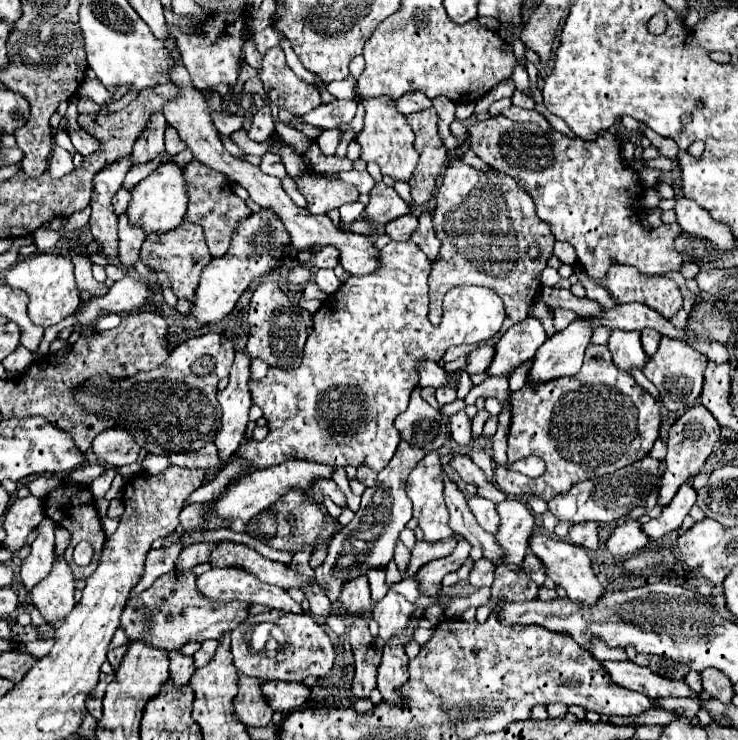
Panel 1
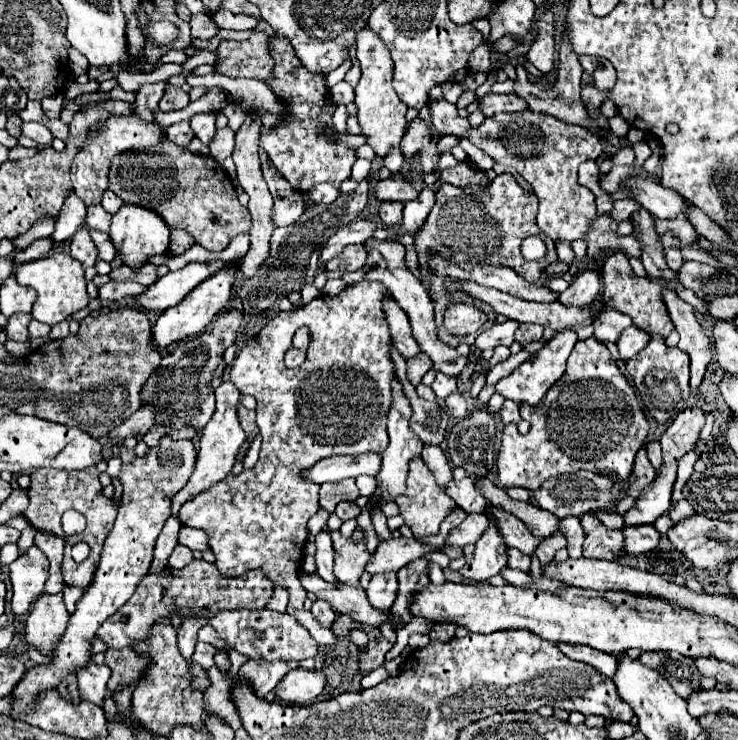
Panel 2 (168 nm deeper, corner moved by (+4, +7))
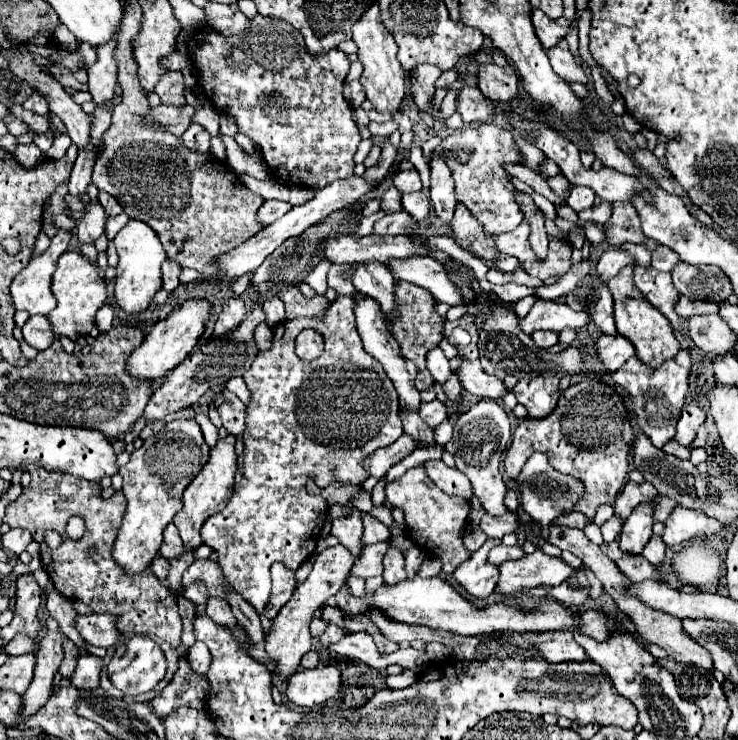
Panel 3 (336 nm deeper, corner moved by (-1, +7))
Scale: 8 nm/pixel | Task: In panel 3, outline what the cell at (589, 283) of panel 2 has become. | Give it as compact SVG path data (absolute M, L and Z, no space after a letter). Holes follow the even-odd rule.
M610 249L610 251L602 253L602 257L598 259L596 273L602 281L610 281L622 267L632 265L632 263L634 263L634 259L628 253L624 253L622 249Z

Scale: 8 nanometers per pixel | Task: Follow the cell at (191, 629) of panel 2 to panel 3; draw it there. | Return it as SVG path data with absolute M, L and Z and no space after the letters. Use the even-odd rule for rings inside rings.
M192 583L192 585L188 585L188 587L182 591L182 595L184 595L188 601L194 603L198 615L206 615L206 597L208 597L206 585Z

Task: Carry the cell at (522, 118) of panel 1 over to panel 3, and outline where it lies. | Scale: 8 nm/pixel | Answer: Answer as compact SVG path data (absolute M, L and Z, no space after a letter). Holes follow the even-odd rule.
M462 87L458 113L462 113L464 123L476 123L476 121L488 121L490 117L494 117L496 109L494 109L494 101L486 99L478 87Z

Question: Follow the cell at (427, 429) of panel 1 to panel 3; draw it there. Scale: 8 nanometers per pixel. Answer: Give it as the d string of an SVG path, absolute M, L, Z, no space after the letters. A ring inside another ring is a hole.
M434 399L434 401L430 401L430 403L422 403L418 413L420 413L422 421L424 421L428 427L432 427L432 429L436 429L442 421L448 419L448 409L446 409L446 405L440 403L438 399Z

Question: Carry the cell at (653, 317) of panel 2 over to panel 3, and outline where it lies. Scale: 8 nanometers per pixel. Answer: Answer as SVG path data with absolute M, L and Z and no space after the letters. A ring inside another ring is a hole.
M628 265L616 277L612 277L608 281L608 287L614 297L616 329L620 335L624 335L634 343L638 359L642 359L650 367L658 367L662 361L672 359L678 353L680 343L672 331L670 321L666 321L666 317L654 305L650 305L650 301L646 301L642 293L638 293L638 287L634 285L634 265Z

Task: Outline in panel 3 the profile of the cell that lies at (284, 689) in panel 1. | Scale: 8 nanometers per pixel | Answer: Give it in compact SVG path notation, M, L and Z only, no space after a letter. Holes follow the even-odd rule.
M332 665L302 669L288 679L286 697L290 703L306 709L318 709L340 689L340 671Z

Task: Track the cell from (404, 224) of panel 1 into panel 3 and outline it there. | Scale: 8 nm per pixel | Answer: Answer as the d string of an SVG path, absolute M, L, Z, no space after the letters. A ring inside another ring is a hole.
M390 187L384 195L382 195L382 211L384 213L396 213L396 211L402 211L402 193L396 189L396 187Z

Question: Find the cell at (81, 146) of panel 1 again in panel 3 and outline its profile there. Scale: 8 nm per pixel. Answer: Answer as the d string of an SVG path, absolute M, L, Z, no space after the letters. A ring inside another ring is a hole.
M14 105L12 107L12 113L16 113L20 119L24 119L34 133L44 133L46 135L46 133L52 131L50 129L50 123L48 123L48 117L40 117L36 113L30 113L30 111L22 109L22 105Z

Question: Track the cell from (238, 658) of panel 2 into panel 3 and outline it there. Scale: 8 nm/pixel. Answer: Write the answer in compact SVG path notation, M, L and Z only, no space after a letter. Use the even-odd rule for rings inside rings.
M228 591L228 603L232 607L232 613L238 619L238 625L242 627L249 635L252 644L258 645L264 641L264 631L262 631L262 623L260 623L260 615L252 609L252 605L248 601L244 601L238 593Z

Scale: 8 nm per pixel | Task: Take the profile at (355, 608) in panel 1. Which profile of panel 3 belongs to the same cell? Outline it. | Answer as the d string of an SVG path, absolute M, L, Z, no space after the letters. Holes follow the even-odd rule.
M334 505L330 507L330 515L332 515L332 535L338 539L340 545L346 545L354 557L354 561L358 561L364 545L362 545L362 519L360 519L360 511L354 507L344 507L344 505Z

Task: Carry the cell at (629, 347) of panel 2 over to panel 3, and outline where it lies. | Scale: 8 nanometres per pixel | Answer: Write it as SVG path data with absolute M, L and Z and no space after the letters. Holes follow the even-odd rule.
M602 335L596 343L598 349L598 359L604 363L604 369L614 373L618 367L622 367L622 363L626 363L630 357L636 355L634 347L630 345L630 341L626 341L626 337L622 335Z

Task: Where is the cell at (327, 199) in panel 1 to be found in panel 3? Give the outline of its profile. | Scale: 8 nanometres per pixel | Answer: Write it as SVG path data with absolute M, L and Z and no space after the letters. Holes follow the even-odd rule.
M256 15L250 27L236 37L222 37L214 29L199 30L195 38L196 53L192 63L198 71L198 83L204 95L216 105L224 115L232 115L238 123L238 131L248 135L260 149L264 149L264 161L272 171L272 177L284 185L300 185L310 189L322 189L330 181L346 179L354 175L354 153L362 141L356 121L352 119L352 107L342 95L342 85L346 81L350 59L346 53L334 49L326 55L310 57L302 39L302 33L292 29L290 23L274 17ZM232 55L234 65L228 67L224 57Z

